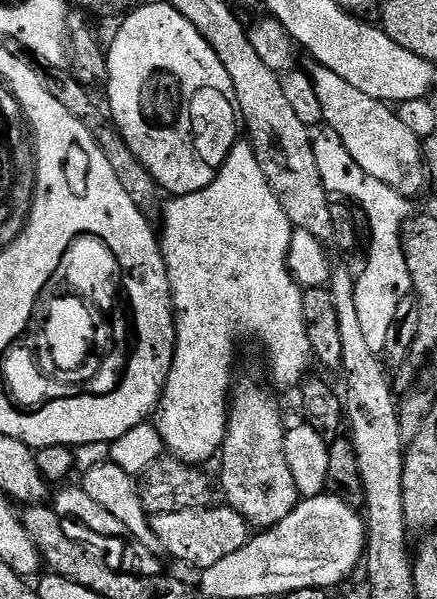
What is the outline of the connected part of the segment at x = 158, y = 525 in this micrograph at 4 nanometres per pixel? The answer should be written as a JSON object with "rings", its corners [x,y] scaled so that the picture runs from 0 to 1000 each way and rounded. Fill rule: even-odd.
{"rings":[[[465,845],[432,848],[394,858],[350,858],[343,861],[343,883],[362,900],[359,913],[382,930],[410,935],[435,948],[460,952],[476,945],[494,945],[494,938],[522,932],[522,925],[540,925],[549,912],[572,903],[577,876],[531,846]]]}

